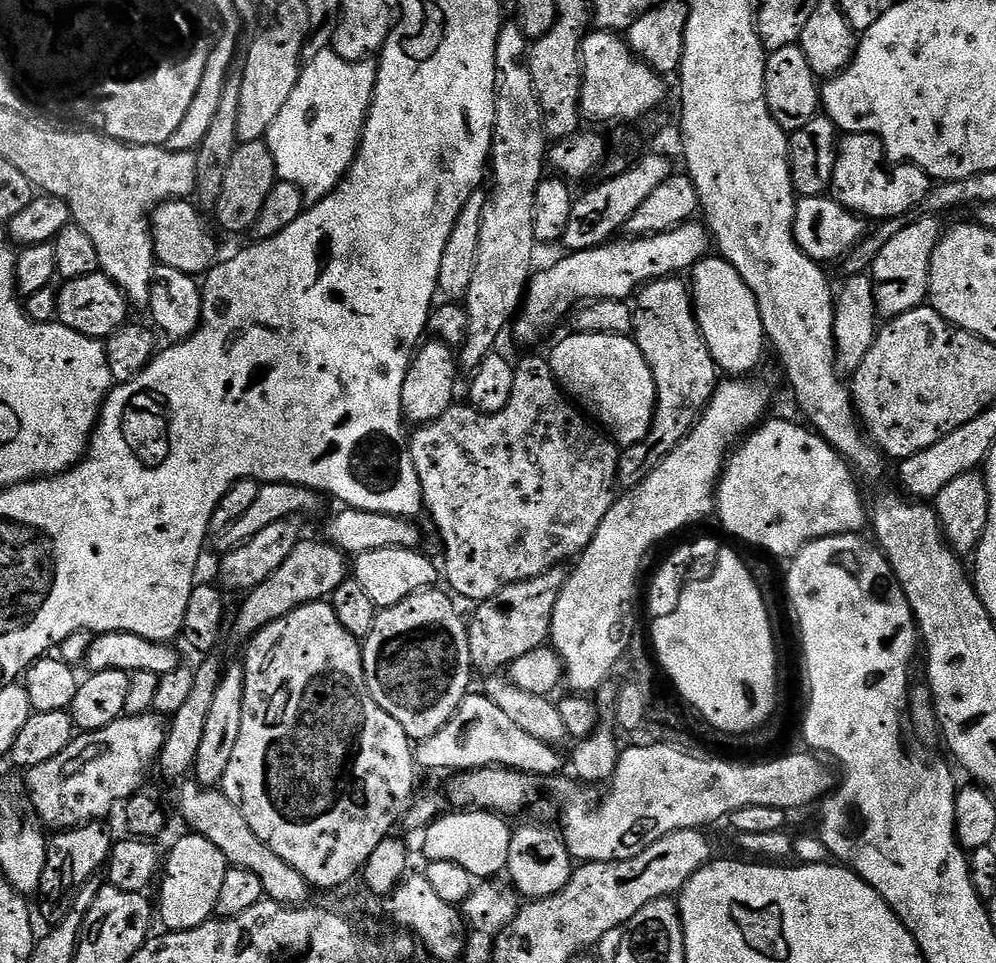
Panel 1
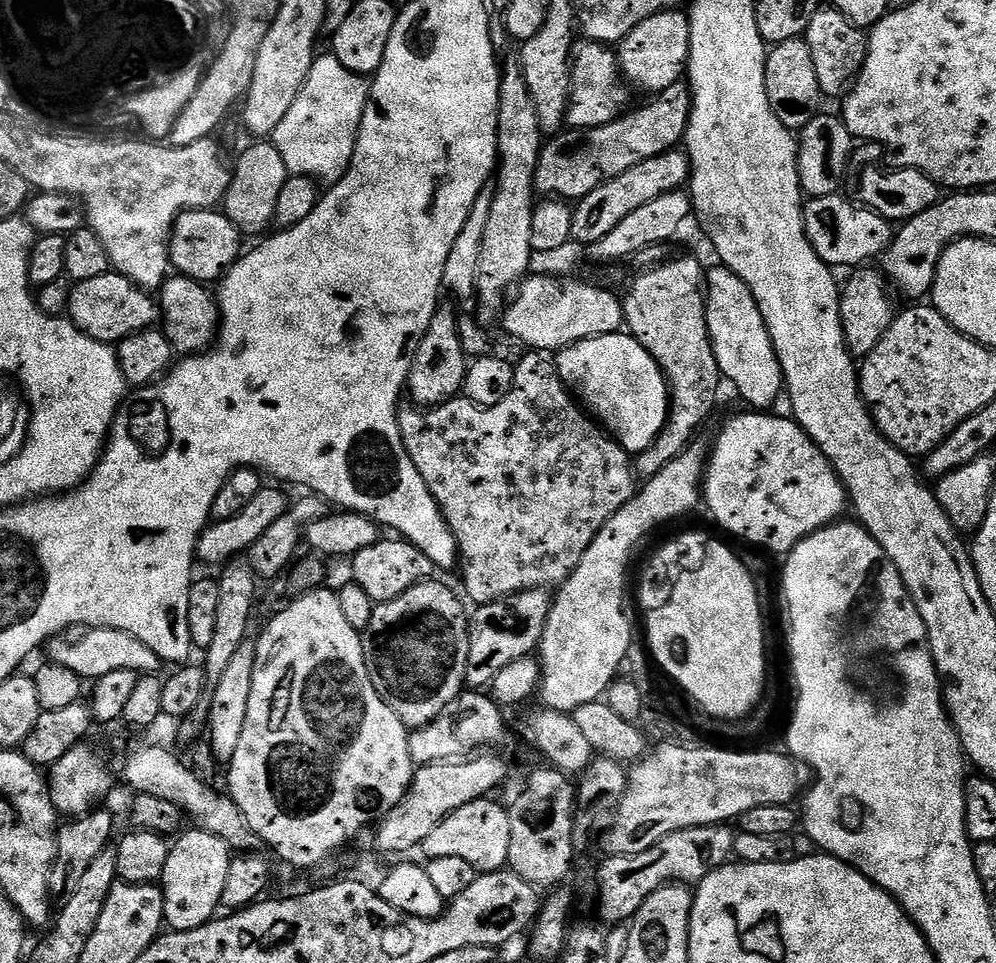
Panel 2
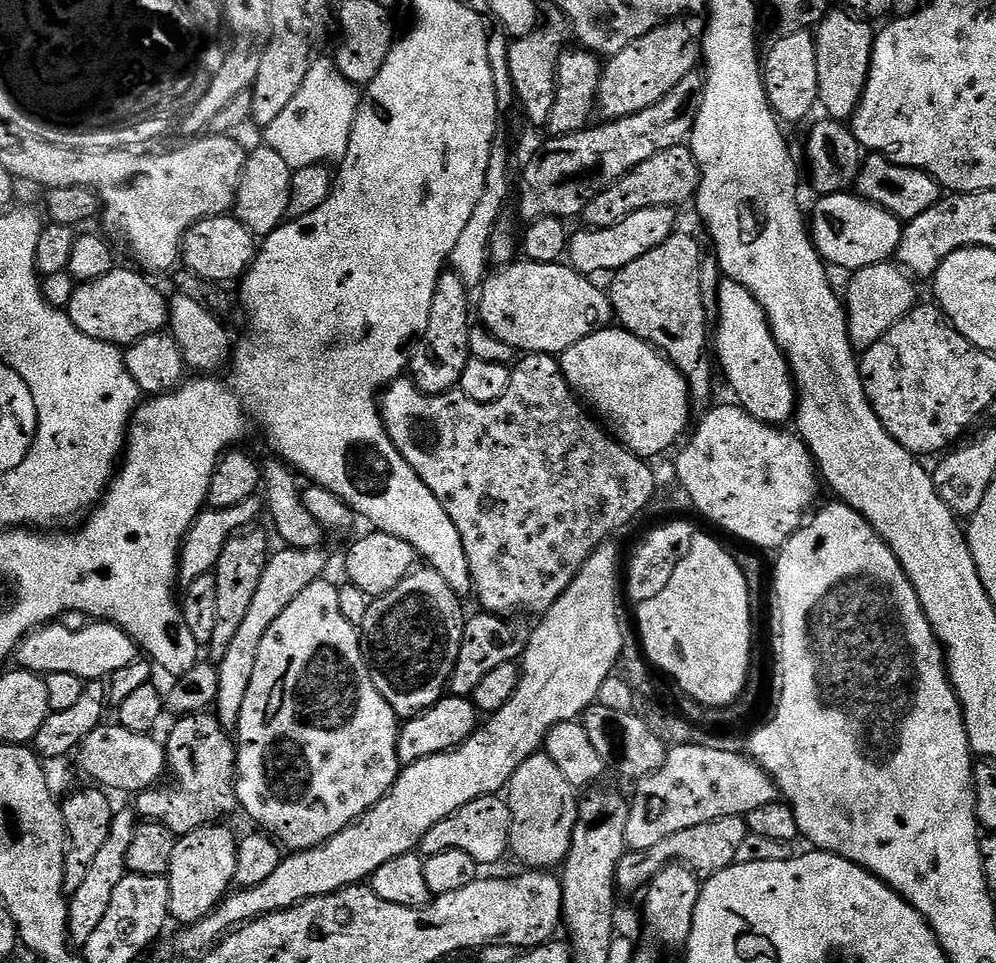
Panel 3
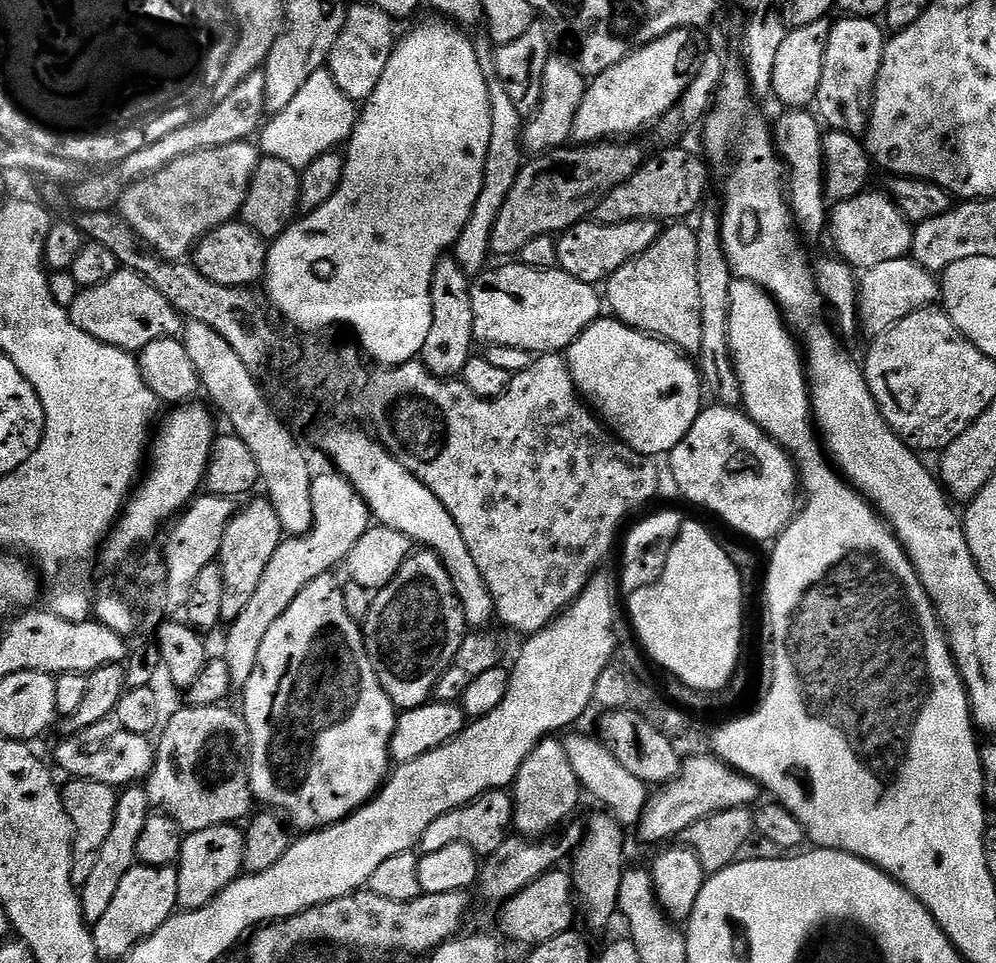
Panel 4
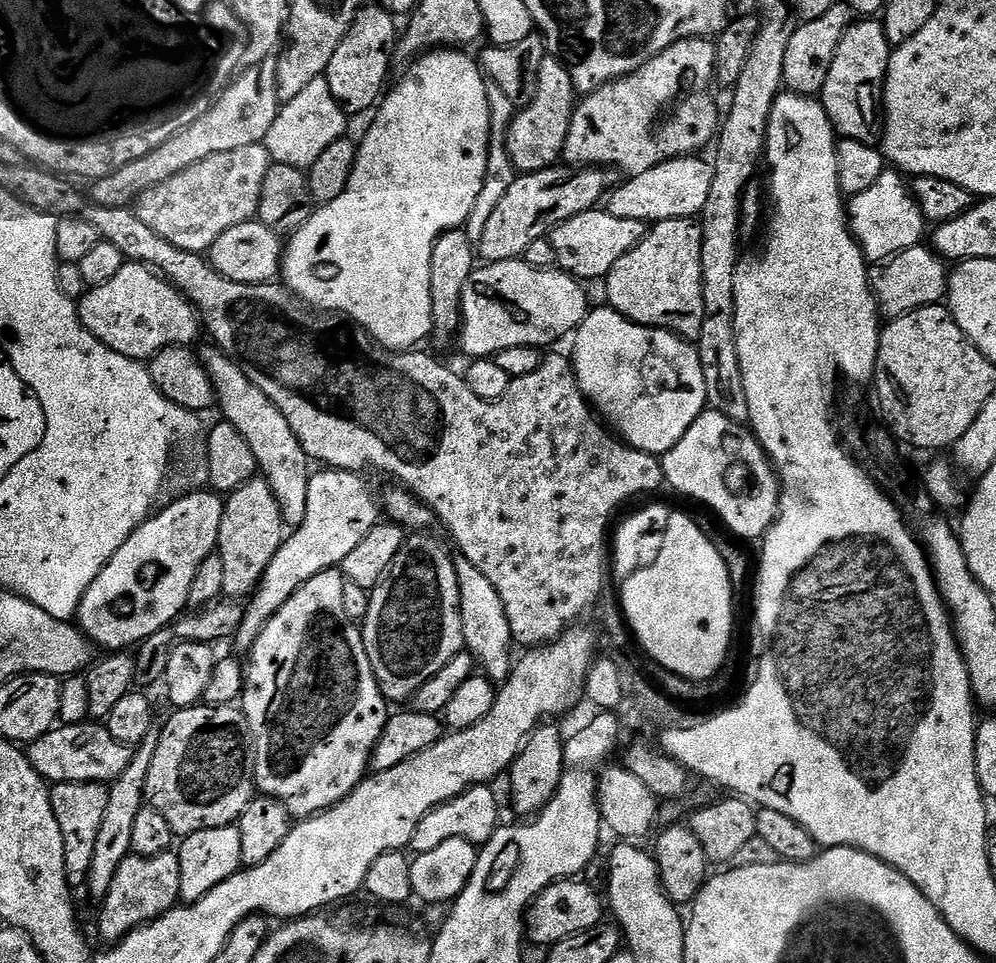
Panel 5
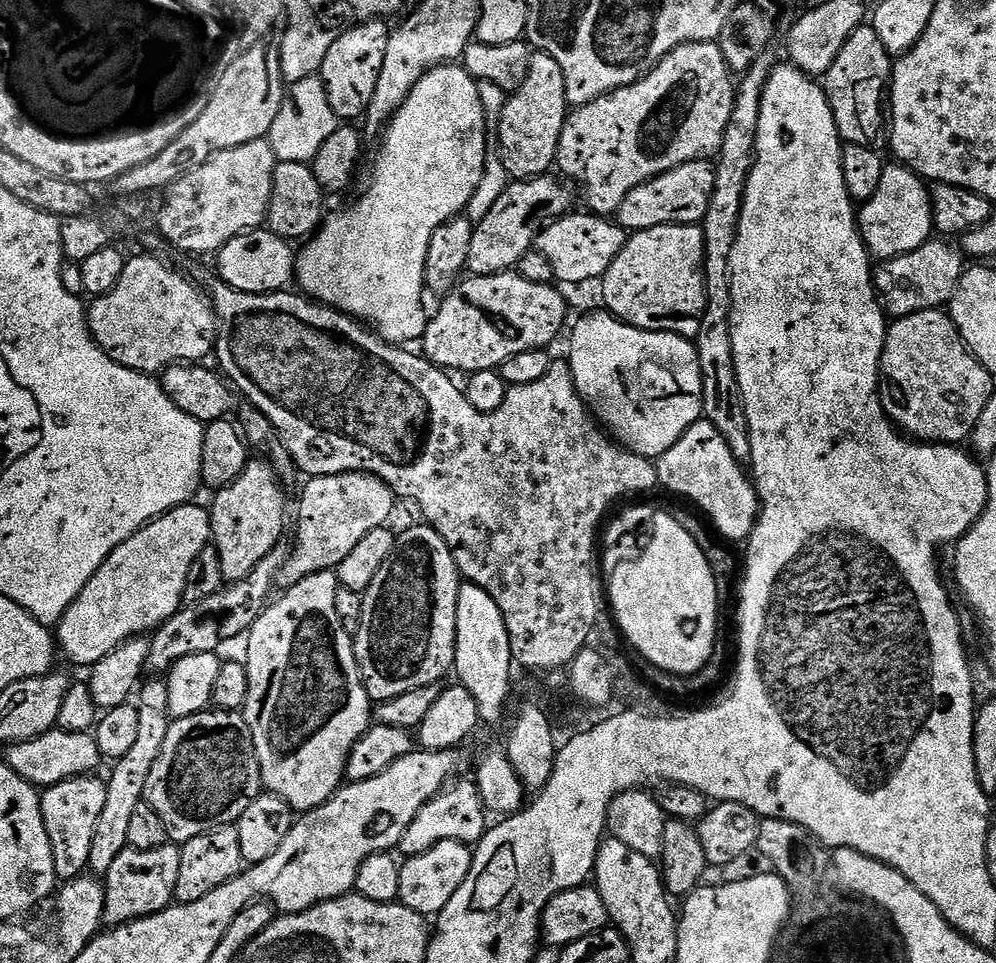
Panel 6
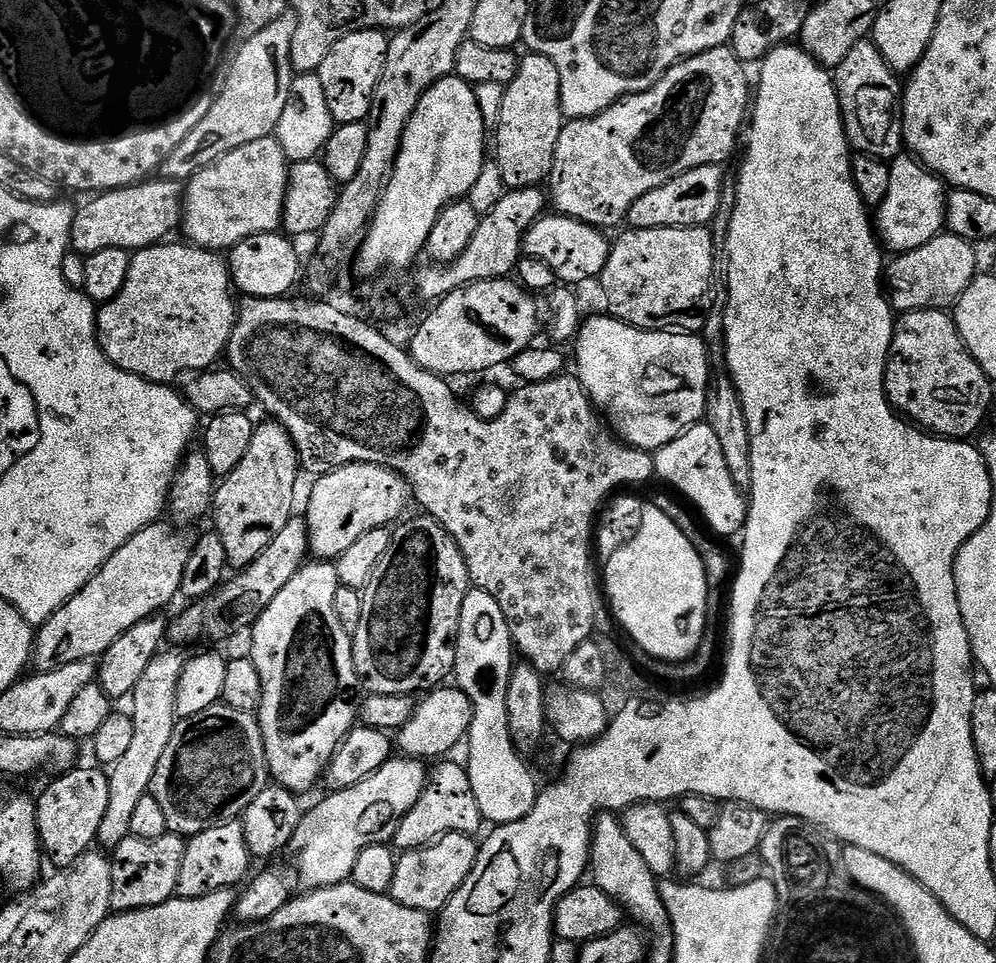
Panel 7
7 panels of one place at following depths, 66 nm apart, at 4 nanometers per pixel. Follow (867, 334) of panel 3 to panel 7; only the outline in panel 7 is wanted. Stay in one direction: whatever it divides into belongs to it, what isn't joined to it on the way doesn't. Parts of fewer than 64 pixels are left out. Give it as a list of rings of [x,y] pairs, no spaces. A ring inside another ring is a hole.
[[[941,234],[930,238],[926,246],[918,246],[918,250],[893,255],[886,264],[886,295],[893,309],[903,314],[918,308],[948,306],[959,300],[978,275],[976,252],[972,248],[973,241]]]

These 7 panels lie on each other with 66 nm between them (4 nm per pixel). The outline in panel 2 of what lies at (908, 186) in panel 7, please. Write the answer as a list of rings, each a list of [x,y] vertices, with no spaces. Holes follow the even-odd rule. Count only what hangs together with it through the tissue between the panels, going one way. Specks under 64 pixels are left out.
[[[840,194],[811,197],[804,205],[804,229],[806,238],[810,242],[810,246],[814,246],[818,258],[825,260],[829,266],[841,264],[842,267],[848,268],[847,270],[867,265],[869,262],[875,261],[872,260],[875,256],[876,259],[883,257],[884,251],[888,249],[894,235],[893,225],[885,216],[880,216],[874,209],[863,207]]]

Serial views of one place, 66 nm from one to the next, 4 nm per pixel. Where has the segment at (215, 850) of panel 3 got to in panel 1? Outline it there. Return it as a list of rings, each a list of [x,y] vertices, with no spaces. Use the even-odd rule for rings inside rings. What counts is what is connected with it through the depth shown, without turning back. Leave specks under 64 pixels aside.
[[[187,834],[172,848],[172,853],[167,853],[166,863],[162,868],[162,881],[159,883],[160,888],[160,904],[158,900],[158,920],[165,925],[163,926],[170,932],[181,932],[182,930],[194,930],[198,926],[202,926],[210,919],[216,916],[216,907],[218,906],[218,893],[222,890],[222,881],[226,879],[229,870],[229,862],[222,854],[222,850],[218,850],[218,846],[214,846],[214,842],[210,842],[204,836],[195,834]]]

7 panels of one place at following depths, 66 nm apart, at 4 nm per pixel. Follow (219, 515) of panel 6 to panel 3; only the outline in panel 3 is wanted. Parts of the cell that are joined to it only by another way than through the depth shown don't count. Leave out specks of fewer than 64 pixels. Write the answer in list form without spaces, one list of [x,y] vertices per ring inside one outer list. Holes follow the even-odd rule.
[[[245,530],[236,536],[222,550],[222,558],[218,558],[214,569],[214,575],[218,582],[218,619],[214,625],[214,638],[210,645],[211,659],[219,662],[226,658],[226,650],[230,650],[230,642],[234,634],[242,627],[246,614],[254,599],[254,593],[258,591],[258,582],[262,582],[262,570],[268,565],[270,547],[268,548],[268,536],[257,530]]]

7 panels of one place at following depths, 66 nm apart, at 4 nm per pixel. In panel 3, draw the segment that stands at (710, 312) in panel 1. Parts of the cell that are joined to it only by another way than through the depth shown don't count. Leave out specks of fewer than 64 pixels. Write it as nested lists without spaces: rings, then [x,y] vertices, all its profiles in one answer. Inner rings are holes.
[[[724,278],[716,295],[715,311],[720,321],[714,324],[714,352],[739,407],[763,424],[787,425],[796,411],[796,386],[788,371],[788,360],[774,338],[762,306],[746,286]]]

